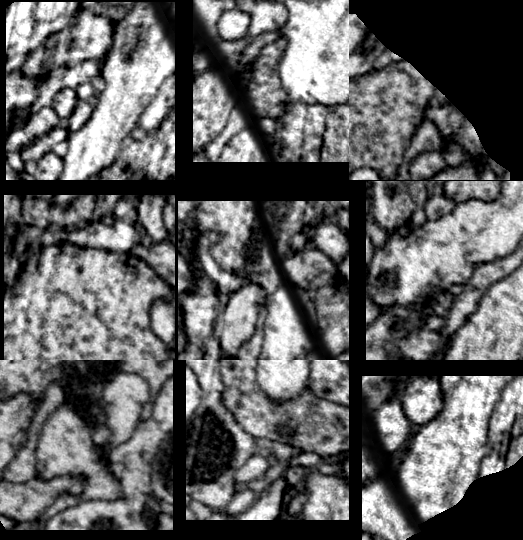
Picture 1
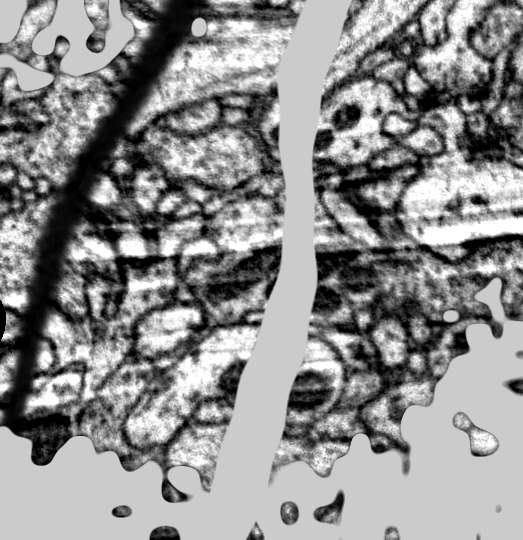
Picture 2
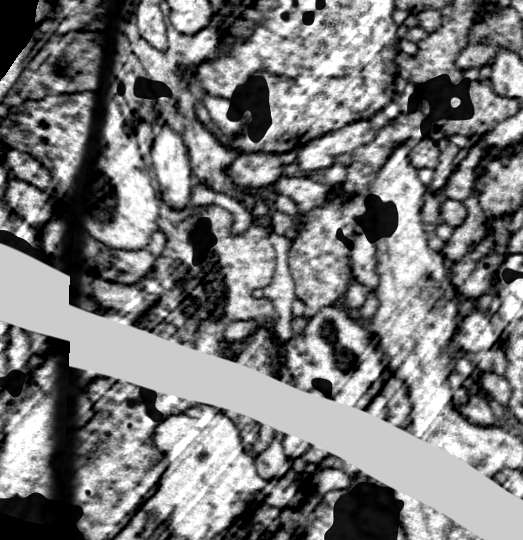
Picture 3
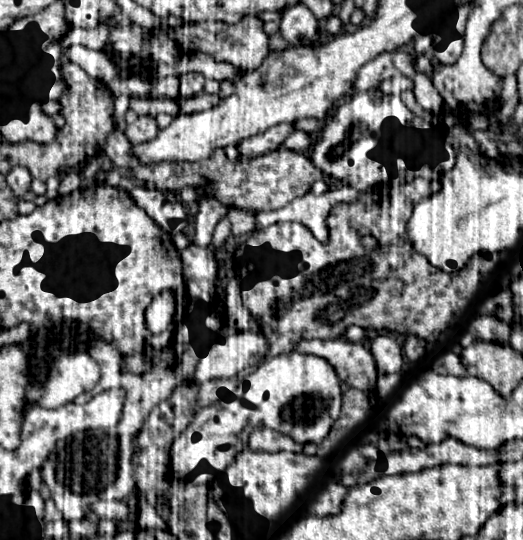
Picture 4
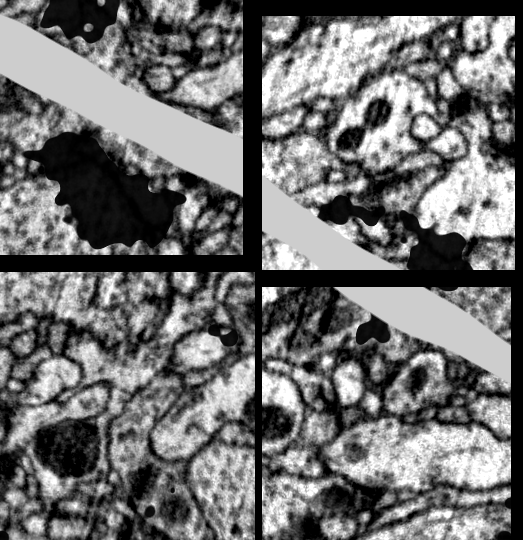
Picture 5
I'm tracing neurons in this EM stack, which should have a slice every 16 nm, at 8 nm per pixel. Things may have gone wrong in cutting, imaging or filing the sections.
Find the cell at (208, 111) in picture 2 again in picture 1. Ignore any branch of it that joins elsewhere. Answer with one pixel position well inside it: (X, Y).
(159, 110)

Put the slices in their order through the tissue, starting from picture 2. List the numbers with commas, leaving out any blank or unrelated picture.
2, 5, 3, 1, 4

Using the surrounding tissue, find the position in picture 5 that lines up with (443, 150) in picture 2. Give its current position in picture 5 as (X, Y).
(466, 154)

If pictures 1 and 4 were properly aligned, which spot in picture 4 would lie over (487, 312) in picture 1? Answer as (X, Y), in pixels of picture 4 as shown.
(426, 482)

